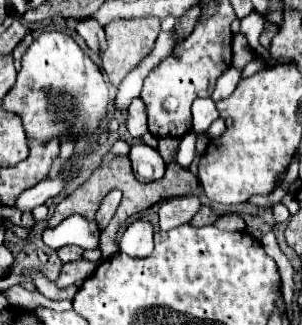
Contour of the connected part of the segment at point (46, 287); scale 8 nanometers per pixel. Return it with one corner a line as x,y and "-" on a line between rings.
31,269
31,271
27,271
27,277
33,281
33,285
37,287
37,291
41,293
41,295
45,295
47,299
58,301
58,300
73,300
75,297
75,293
77,293
77,285
71,285
67,287
67,289
59,289
53,281
49,281
39,269

